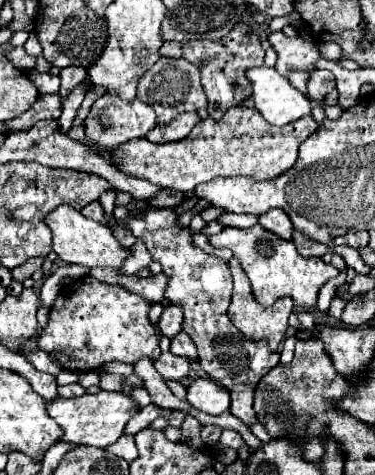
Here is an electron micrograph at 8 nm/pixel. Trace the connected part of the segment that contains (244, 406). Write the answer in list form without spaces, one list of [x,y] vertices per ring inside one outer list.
[[[115,208],[115,218],[123,228],[131,230],[139,238],[151,258],[161,264],[163,274],[169,278],[165,298],[171,304],[183,308],[183,332],[193,340],[199,350],[199,364],[211,380],[225,386],[231,394],[231,414],[241,418],[247,426],[257,420],[253,412],[253,392],[259,382],[273,366],[279,364],[279,354],[269,350],[267,342],[253,342],[245,338],[229,320],[227,308],[231,302],[231,272],[229,264],[215,258],[197,246],[193,246],[191,228],[183,228],[177,222],[173,208],[147,208],[133,214],[129,208]]]

